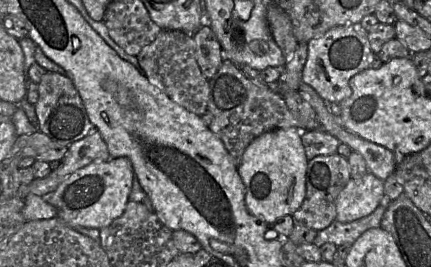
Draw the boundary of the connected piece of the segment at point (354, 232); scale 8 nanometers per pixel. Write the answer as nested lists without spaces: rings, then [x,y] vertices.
[[[385,200],[371,214],[351,222],[333,221],[317,233],[313,243],[318,247],[328,242],[336,246],[353,244],[366,230],[380,227],[387,205]]]

